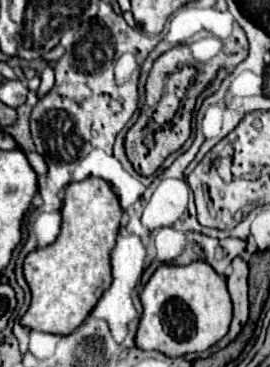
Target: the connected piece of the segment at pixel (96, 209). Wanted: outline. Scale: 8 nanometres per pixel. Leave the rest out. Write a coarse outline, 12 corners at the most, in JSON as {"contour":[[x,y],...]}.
{"contour":[[65,188],[61,234],[27,254],[29,330],[71,334],[111,286],[121,206]]}

